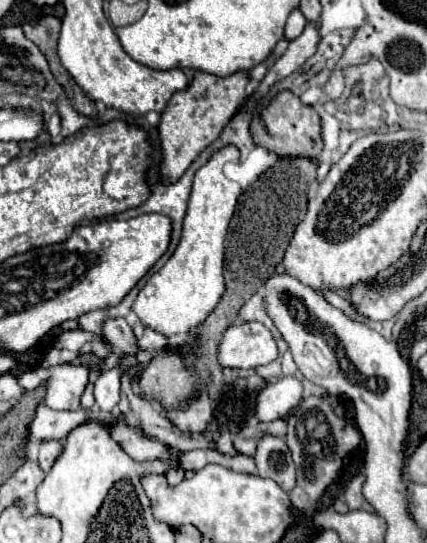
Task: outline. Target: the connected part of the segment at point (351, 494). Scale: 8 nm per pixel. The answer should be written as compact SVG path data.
M357 474L345 488L345 502L349 506L349 510L367 510L367 512L373 512L373 506L365 500L365 496L361 494L361 488L363 488L363 482L365 482L365 476L363 474Z

